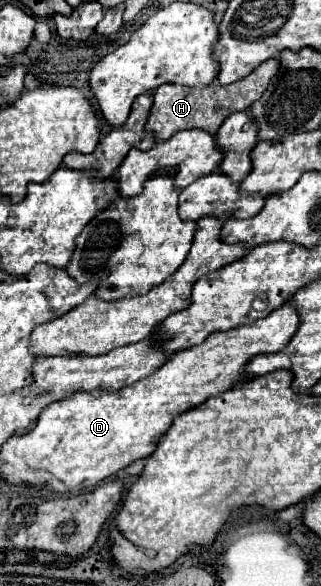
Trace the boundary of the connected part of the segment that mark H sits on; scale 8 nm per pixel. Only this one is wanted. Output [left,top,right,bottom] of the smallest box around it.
[147,57,279,139]

